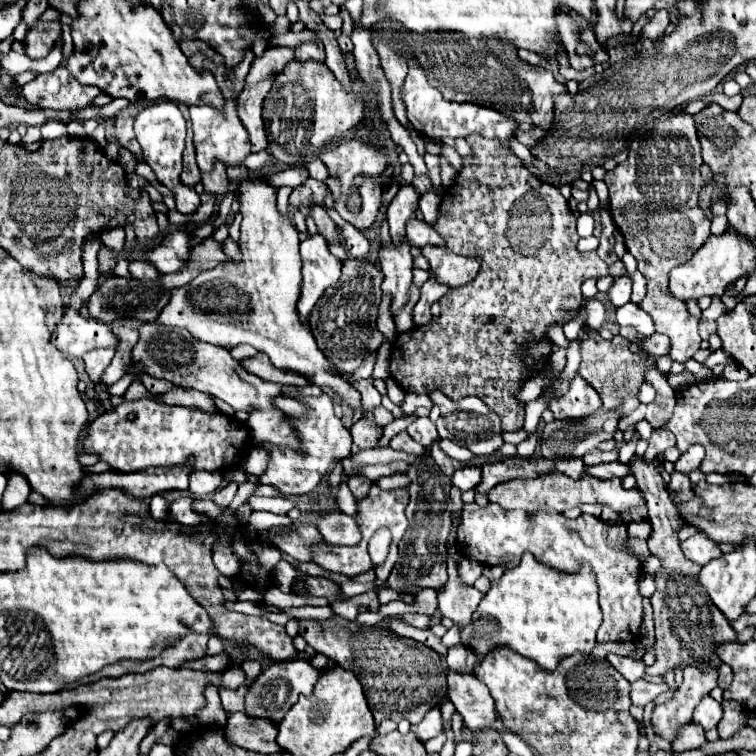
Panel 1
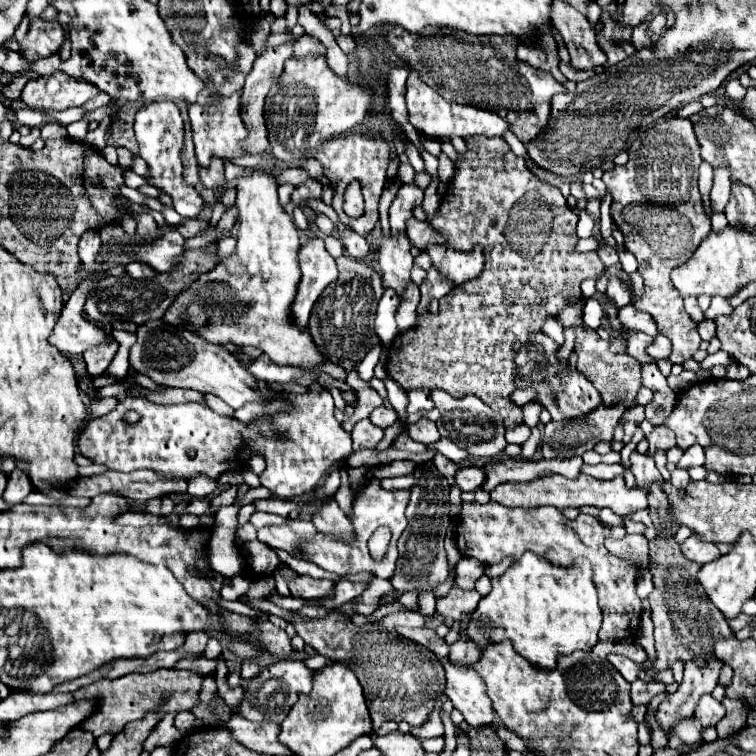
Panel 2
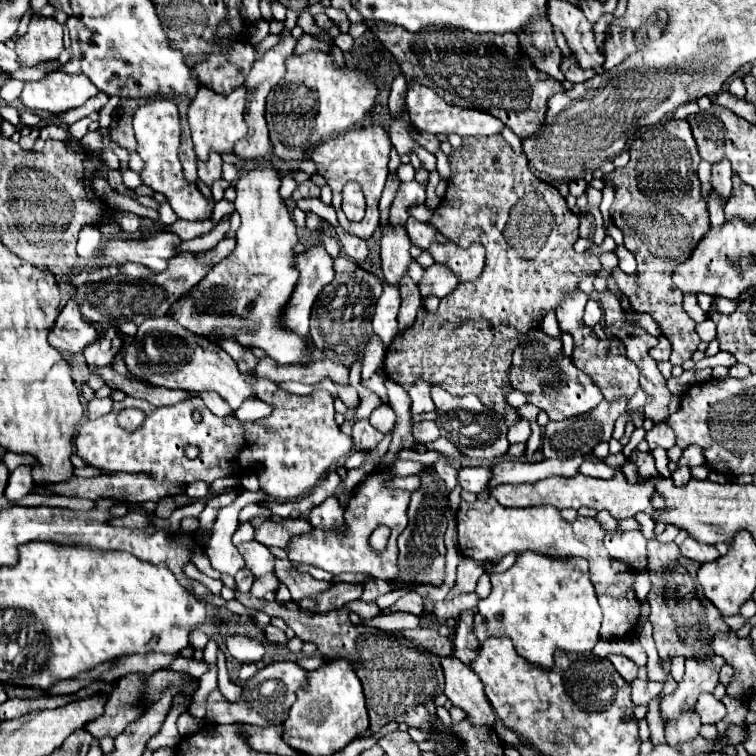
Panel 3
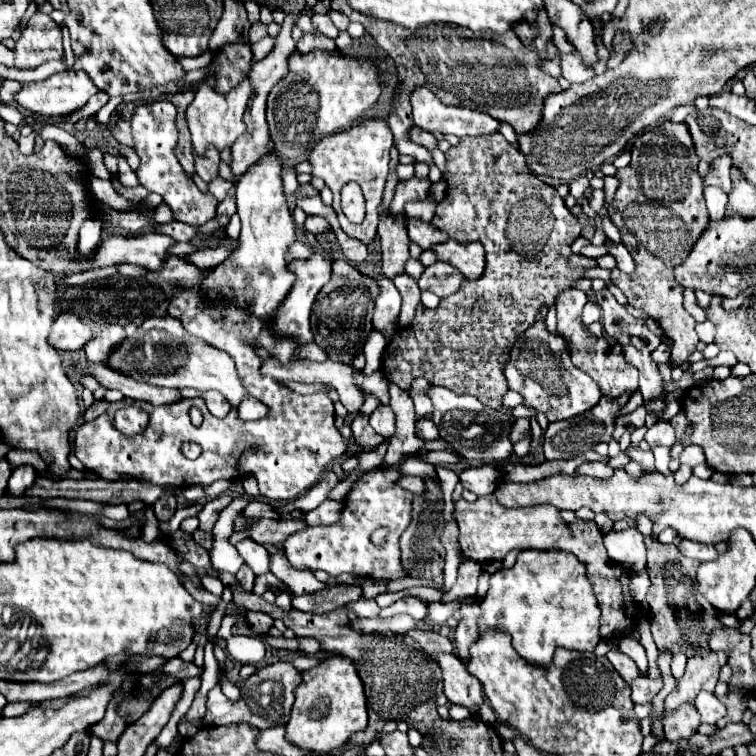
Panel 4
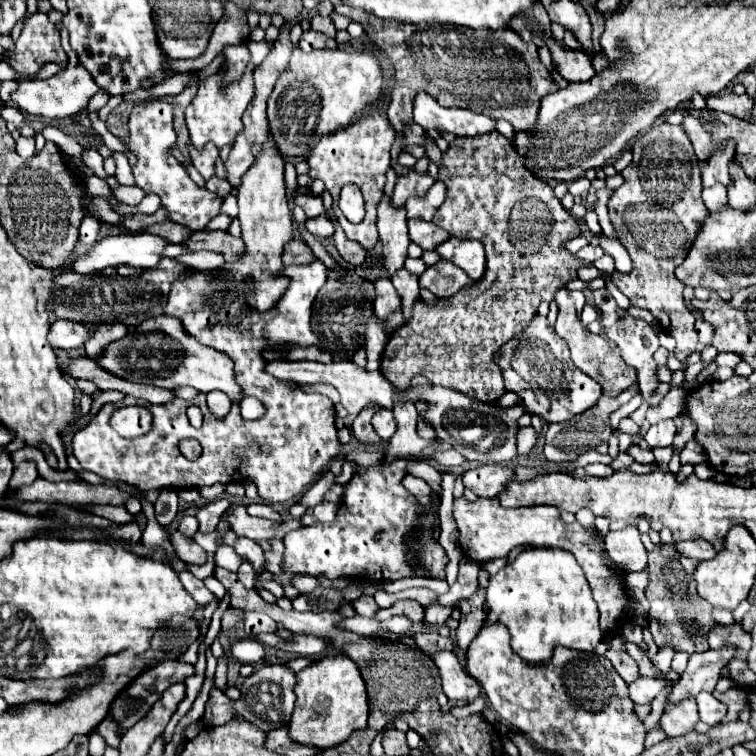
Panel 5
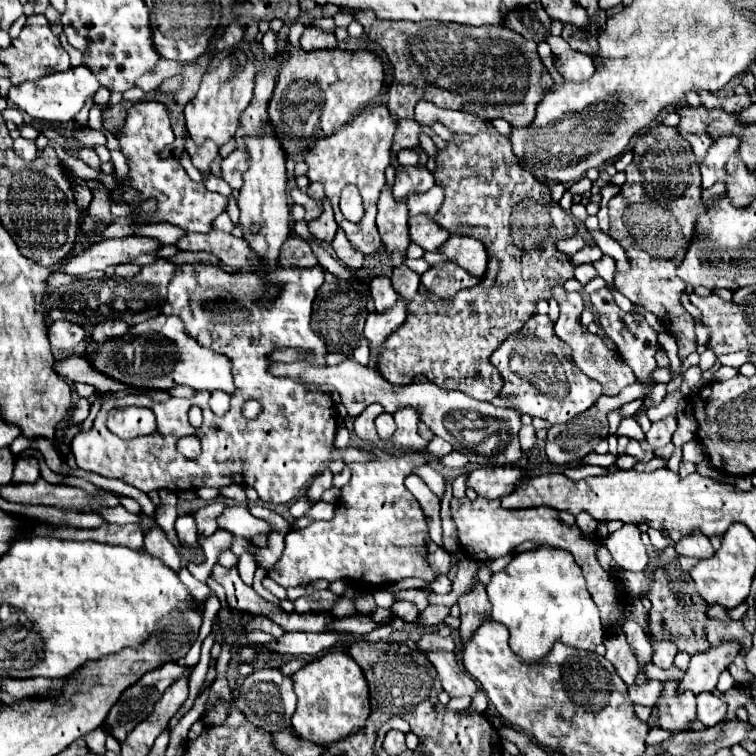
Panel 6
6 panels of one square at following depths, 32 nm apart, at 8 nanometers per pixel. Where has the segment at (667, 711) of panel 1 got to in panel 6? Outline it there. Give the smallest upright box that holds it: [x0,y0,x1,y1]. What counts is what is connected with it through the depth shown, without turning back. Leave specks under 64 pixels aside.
[680,640,742,694]

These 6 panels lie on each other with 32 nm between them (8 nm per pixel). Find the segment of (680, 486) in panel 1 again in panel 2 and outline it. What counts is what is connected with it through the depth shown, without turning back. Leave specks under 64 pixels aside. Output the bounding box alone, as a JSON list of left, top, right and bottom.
[672,468,690,488]

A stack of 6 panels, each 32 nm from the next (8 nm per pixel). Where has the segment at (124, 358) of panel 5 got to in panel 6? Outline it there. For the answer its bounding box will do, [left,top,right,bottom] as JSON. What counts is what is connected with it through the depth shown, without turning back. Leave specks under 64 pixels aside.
[82,316,234,394]

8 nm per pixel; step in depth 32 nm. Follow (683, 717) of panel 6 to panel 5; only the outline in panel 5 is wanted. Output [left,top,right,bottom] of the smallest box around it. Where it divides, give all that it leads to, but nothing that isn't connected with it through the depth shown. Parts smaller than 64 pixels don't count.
[660,696,698,738]

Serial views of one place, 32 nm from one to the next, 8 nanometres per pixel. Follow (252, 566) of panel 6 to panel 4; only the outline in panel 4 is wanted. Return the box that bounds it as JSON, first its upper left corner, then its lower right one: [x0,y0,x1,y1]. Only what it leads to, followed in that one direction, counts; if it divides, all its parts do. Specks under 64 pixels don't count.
[236,564,256,591]

